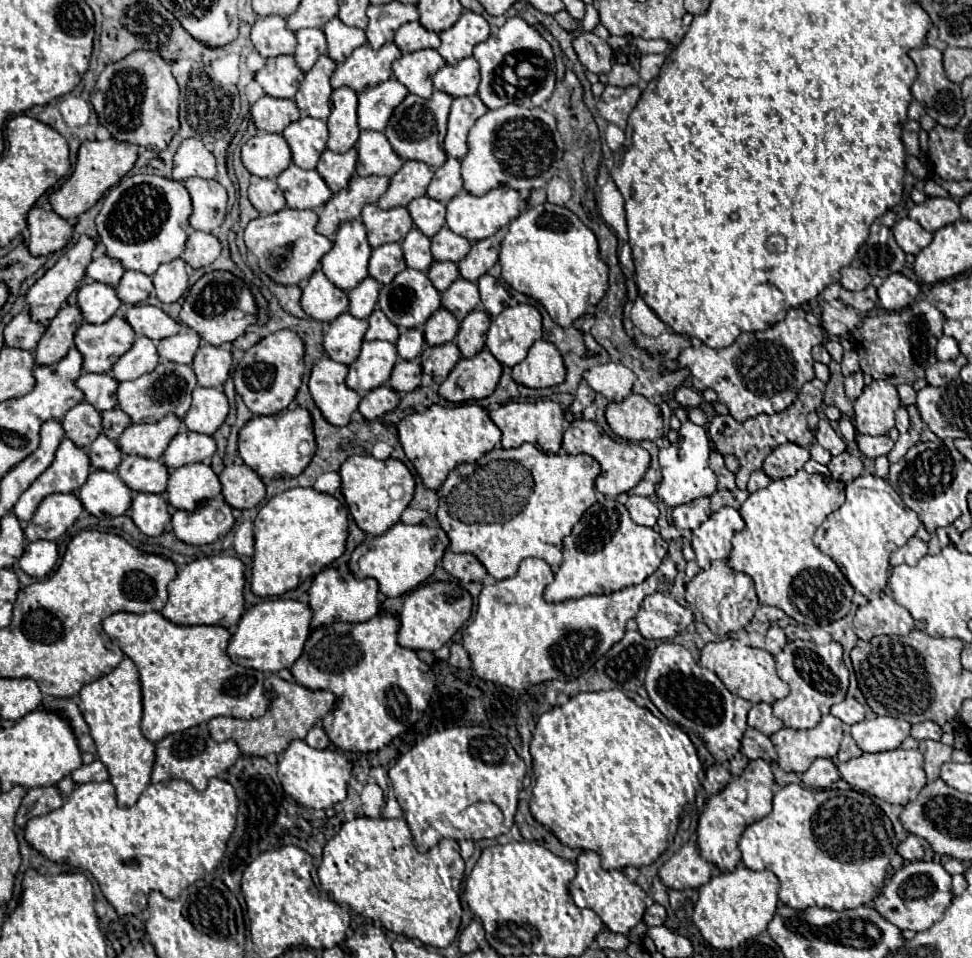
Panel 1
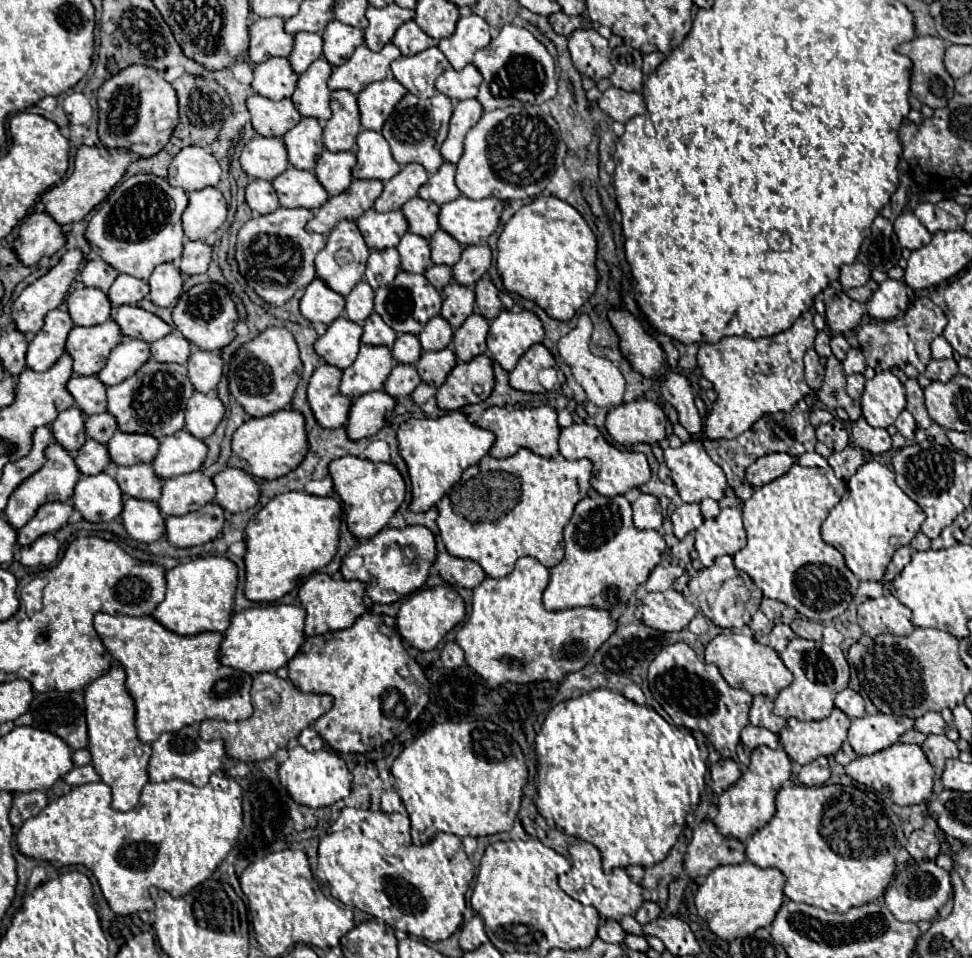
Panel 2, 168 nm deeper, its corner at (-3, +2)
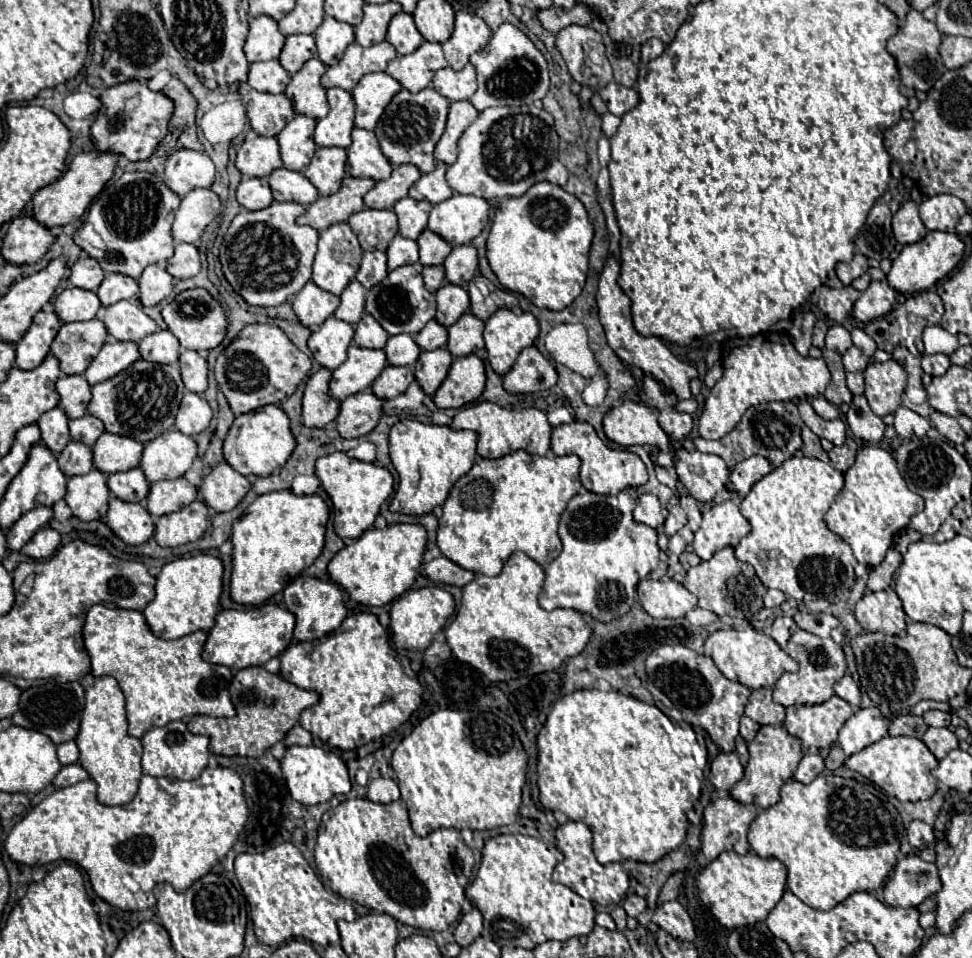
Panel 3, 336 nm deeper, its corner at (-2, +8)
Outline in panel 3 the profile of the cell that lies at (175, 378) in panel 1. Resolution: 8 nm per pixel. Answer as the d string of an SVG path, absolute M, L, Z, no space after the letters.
M139 359L119 375L93 387L89 413L105 423L105 431L149 443L175 425L175 413L179 411L183 393L185 385L177 365L159 365Z

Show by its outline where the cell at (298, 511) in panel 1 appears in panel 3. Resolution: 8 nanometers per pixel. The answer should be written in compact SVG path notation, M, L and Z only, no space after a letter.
M293 491L259 495L247 513L233 523L233 573L231 573L231 599L241 605L261 605L285 587L285 579L295 579L307 569L325 547L325 527L329 521L329 507L319 495L295 495Z

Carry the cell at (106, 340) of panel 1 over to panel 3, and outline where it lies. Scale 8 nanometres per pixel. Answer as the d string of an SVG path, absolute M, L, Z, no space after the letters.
M101 319L65 323L51 345L51 353L59 359L65 375L83 375L87 365L105 345L107 337L109 333Z

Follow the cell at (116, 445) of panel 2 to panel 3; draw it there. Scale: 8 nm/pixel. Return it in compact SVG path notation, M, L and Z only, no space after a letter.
M105 431L93 445L93 463L103 473L129 471L139 465L143 447L145 445L133 437L119 437Z

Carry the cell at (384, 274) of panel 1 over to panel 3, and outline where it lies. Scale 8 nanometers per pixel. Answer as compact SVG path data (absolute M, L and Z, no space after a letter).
M373 249L373 251L363 253L361 271L357 271L355 279L361 281L361 285L365 289L371 289L379 281L383 281L383 277L387 277L387 273L389 273L389 269L387 269L387 253L379 251L379 249Z

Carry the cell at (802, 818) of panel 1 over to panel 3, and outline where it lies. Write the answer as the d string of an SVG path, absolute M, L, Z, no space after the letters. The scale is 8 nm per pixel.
M823 773L819 775L813 783L805 785L805 783L799 783L795 779L789 779L783 787L781 787L781 799L777 805L769 807L769 809L761 809L759 815L755 817L755 821L751 823L751 829L749 829L749 845L751 849L759 855L759 857L773 857L773 859L779 859L785 867L787 867L787 887L793 891L793 895L797 895L803 903L807 903L809 907L815 907L815 909L821 909L821 911L829 911L833 909L835 905L839 905L841 901L845 901L849 895L857 893L857 891L877 891L889 871L895 867L897 863L897 851L899 851L899 841L895 837L895 831L893 831L893 825L891 825L891 817L889 817L889 811L883 807L883 803L873 795L869 793L859 781L855 779L843 779L843 777L837 777L833 773Z

